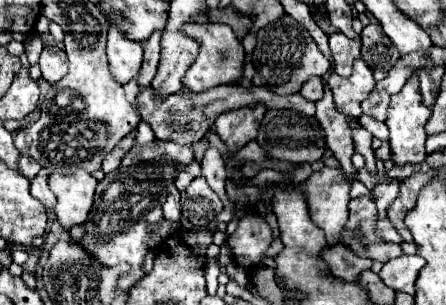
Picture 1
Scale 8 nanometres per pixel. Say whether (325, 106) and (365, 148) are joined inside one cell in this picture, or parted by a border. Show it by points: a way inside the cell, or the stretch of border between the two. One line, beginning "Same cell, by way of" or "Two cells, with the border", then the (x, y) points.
Two cells, with the border (347, 117), (347, 121), (349, 127), (351, 128), (352, 138), (354, 141), (355, 152)

